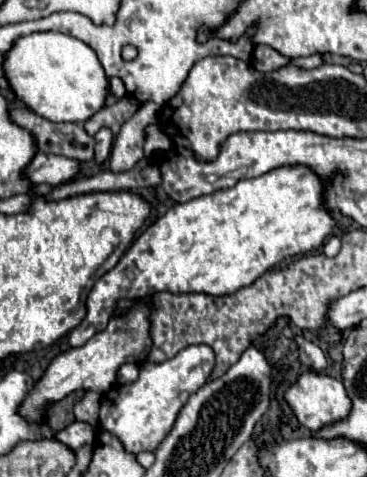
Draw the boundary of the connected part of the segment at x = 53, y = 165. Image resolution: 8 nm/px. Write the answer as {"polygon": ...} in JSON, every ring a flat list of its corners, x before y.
{"polygon":[[36,152,24,170,24,178,34,184,62,184,78,174,78,162,70,158,58,158,54,154]]}

